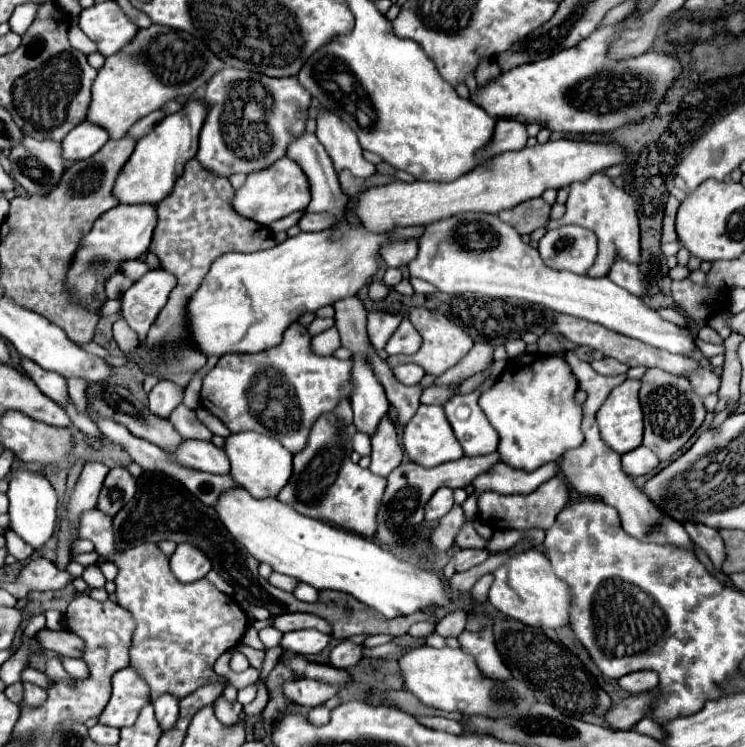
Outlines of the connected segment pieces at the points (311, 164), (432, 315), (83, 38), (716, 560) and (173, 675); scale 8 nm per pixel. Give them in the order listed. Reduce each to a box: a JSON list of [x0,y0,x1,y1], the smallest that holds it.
[[287,132,349,216],[387,308,473,376],[68,24,97,56],[685,522,725,570],[79,510,247,702]]

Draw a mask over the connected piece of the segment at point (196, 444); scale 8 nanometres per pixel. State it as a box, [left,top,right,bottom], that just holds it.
[169,440,229,474]

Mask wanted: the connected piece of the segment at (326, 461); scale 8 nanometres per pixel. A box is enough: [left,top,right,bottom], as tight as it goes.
[277,400,387,538]

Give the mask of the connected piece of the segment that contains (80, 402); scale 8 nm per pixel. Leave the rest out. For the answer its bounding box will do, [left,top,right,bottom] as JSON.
[67,378,87,413]

